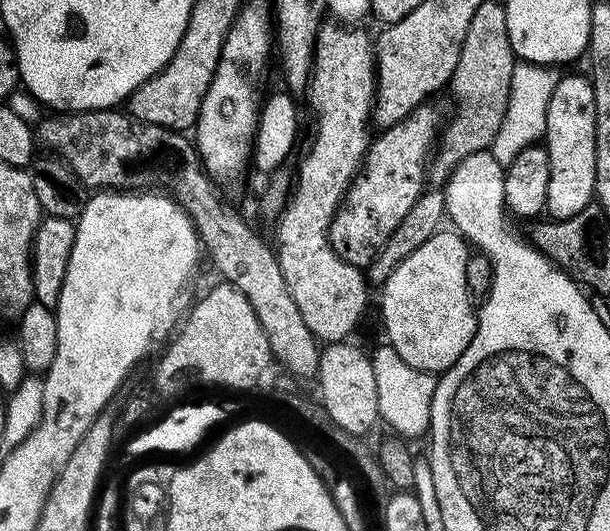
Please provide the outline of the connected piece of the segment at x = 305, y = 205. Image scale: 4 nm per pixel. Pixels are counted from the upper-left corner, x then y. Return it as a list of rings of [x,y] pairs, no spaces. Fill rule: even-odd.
[[[336,20],[321,24],[316,35],[312,79],[306,89],[307,96],[311,108],[318,112],[316,132],[310,150],[300,162],[298,186],[296,188],[295,185],[277,219],[274,251],[291,297],[303,315],[303,321],[317,341],[327,344],[345,341],[361,320],[368,304],[368,280],[365,273],[333,250],[328,232],[344,195],[361,169],[372,141],[371,134],[368,134],[368,124],[376,99],[376,50],[371,35],[368,36],[360,26],[348,27]]]

